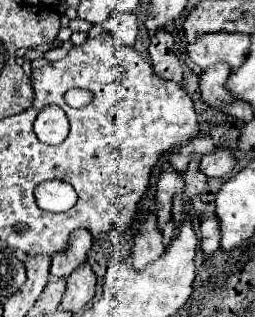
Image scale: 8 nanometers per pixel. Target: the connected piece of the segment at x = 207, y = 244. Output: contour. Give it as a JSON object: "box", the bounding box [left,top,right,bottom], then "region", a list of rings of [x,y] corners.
{"box":[199,216,221,254],"region":[[[211,216],[199,222],[199,240],[201,240],[201,248],[205,254],[213,254],[219,248],[219,240],[221,240],[221,226],[219,226],[219,218]]]}

